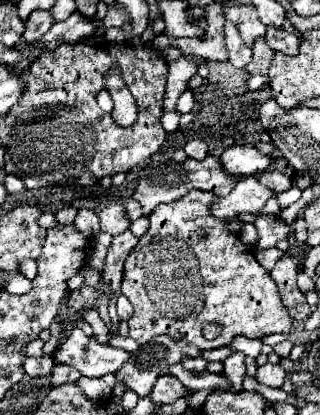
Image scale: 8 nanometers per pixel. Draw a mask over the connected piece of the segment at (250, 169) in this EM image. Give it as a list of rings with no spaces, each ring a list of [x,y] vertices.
[[[232,146],[220,156],[222,170],[230,176],[254,176],[270,166],[272,158],[256,146]]]

